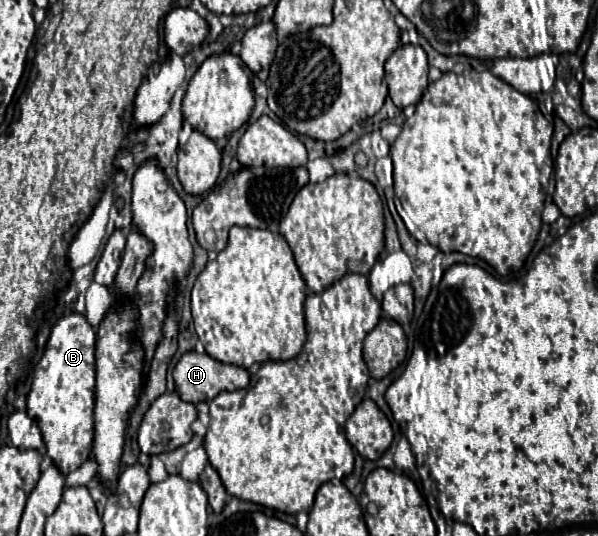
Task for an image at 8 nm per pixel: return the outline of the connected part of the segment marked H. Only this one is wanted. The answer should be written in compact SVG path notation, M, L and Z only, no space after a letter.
M188 351L182 355L182 359L174 367L174 381L180 397L188 403L200 403L200 401L212 401L220 391L236 391L242 387L248 387L250 383L250 373L242 367L236 365L226 365L220 363L206 353L196 353Z

